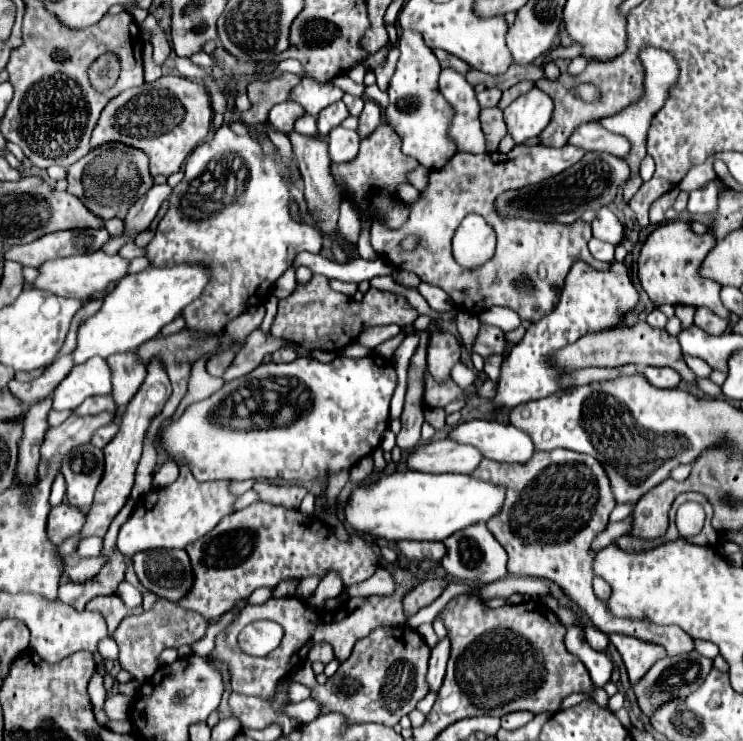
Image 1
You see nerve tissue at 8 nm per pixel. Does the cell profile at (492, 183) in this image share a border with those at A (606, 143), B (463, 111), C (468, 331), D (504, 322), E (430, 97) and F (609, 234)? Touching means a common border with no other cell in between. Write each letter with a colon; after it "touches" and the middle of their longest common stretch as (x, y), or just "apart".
A: touches (578, 146)
B: touches (474, 153)
C: touches (467, 310)
D: touches (504, 306)
E: touches (445, 164)
F: touches (591, 230)

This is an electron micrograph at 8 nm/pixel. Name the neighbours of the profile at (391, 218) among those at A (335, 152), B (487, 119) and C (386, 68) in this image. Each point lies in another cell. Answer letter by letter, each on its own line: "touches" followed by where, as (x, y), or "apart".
A: touches (350, 159)
B: apart
C: apart

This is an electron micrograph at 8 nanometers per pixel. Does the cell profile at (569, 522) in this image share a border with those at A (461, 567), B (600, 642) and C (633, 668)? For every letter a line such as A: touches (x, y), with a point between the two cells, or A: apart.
A: touches (501, 545)
B: touches (601, 630)
C: touches (641, 639)

